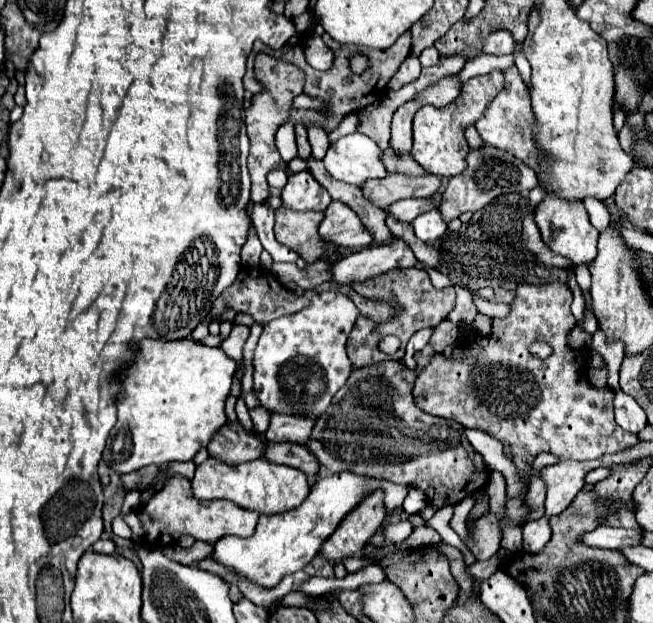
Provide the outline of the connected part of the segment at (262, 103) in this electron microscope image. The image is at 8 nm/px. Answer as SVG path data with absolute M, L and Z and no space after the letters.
M258 53L256 55L256 63L254 63L254 75L262 85L262 91L258 95L252 97L250 107L246 109L246 125L248 125L248 139L250 139L250 155L248 155L248 169L250 169L250 179L252 179L252 201L254 203L262 203L264 199L268 199L268 183L266 183L266 175L272 169L286 169L286 163L282 161L276 143L274 143L274 135L278 131L278 127L284 121L292 121L292 123L318 123L316 121L316 113L298 113L296 109L292 109L292 101L296 95L302 93L304 87L304 79L306 75L302 71L298 71L298 67L292 63L286 63L282 59L276 59L272 55L266 53Z

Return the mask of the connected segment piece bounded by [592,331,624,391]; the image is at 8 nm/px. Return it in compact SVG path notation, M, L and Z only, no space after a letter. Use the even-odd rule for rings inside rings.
M596 331L592 337L594 337L594 339L592 339L592 347L594 347L594 349L604 357L604 361L608 363L608 387L610 387L612 391L618 391L618 389L620 389L620 387L618 387L618 369L620 369L620 365L622 365L624 351L622 351L620 343L612 343L612 347L608 347L608 345L604 343L604 337L600 335L600 331Z

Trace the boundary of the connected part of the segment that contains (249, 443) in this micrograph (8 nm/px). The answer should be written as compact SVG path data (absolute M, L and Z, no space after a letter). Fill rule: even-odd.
M226 423L220 429L220 435L208 443L208 455L224 463L238 465L262 457L262 443L256 435L246 433L240 423Z

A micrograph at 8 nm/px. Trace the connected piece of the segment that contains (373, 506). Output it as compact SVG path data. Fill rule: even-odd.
M376 489L366 495L348 517L342 519L340 527L324 541L322 553L328 561L340 561L346 555L362 551L370 537L382 527L386 519L384 491Z

